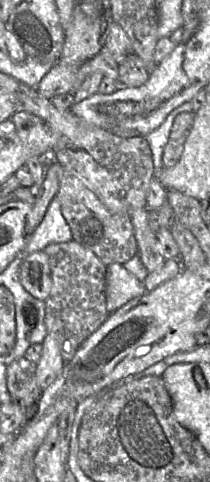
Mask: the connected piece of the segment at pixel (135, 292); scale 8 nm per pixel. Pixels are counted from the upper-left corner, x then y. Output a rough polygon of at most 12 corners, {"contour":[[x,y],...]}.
{"contour":[[123,264],[106,271],[109,314],[145,294],[143,283]]}

